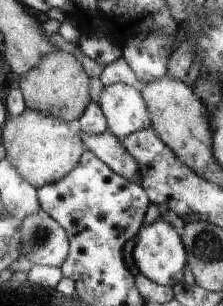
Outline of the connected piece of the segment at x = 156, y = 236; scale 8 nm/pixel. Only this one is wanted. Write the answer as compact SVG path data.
M162 217L149 225L142 226L142 230L138 233L138 241L134 242L131 249L136 268L146 278L159 285L170 287L177 285L182 280L188 252L184 250L185 244L182 244L182 241L176 230Z

